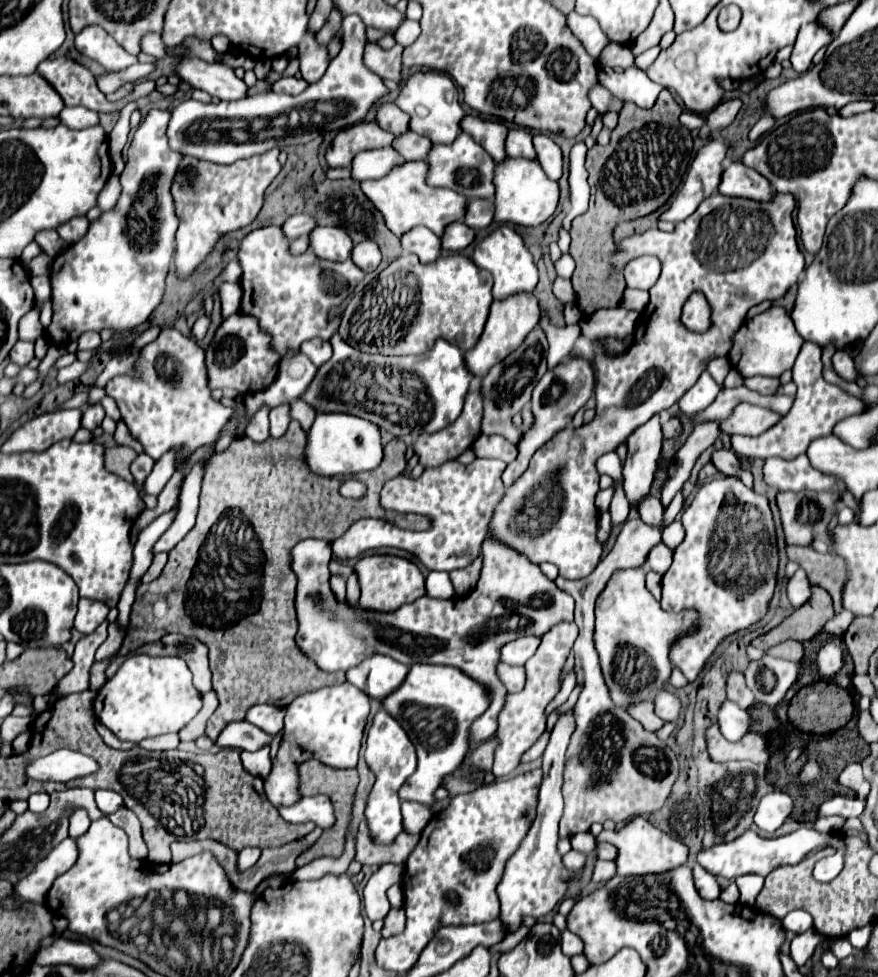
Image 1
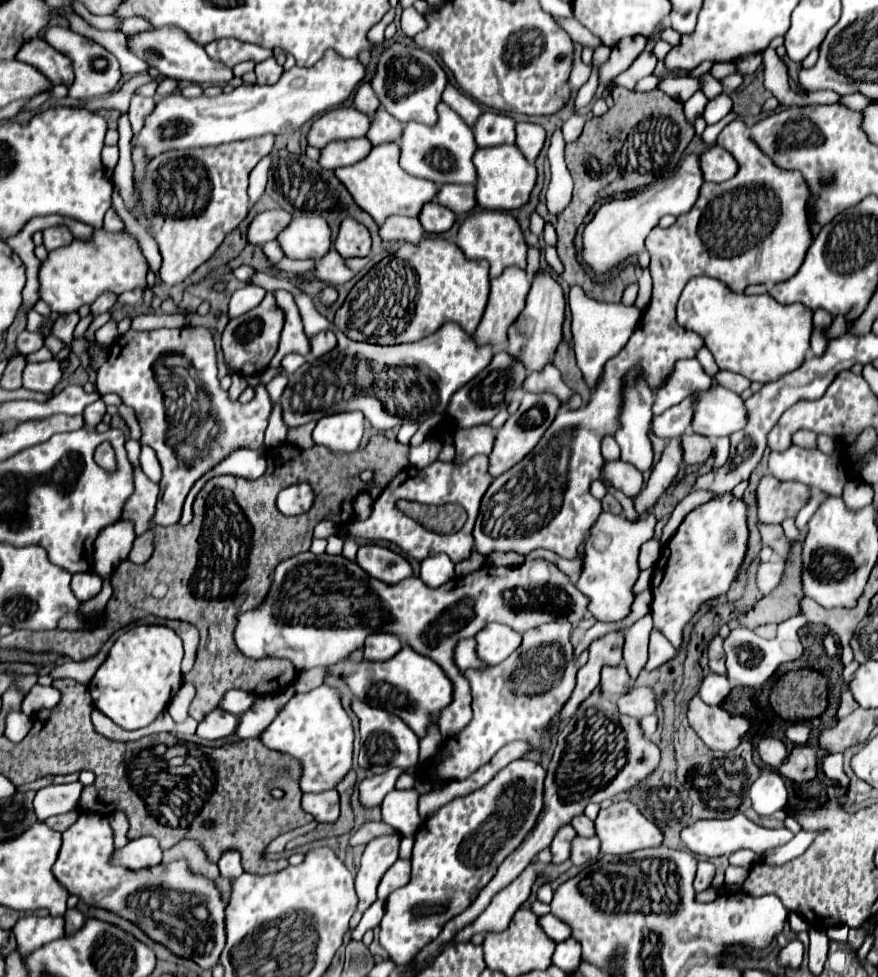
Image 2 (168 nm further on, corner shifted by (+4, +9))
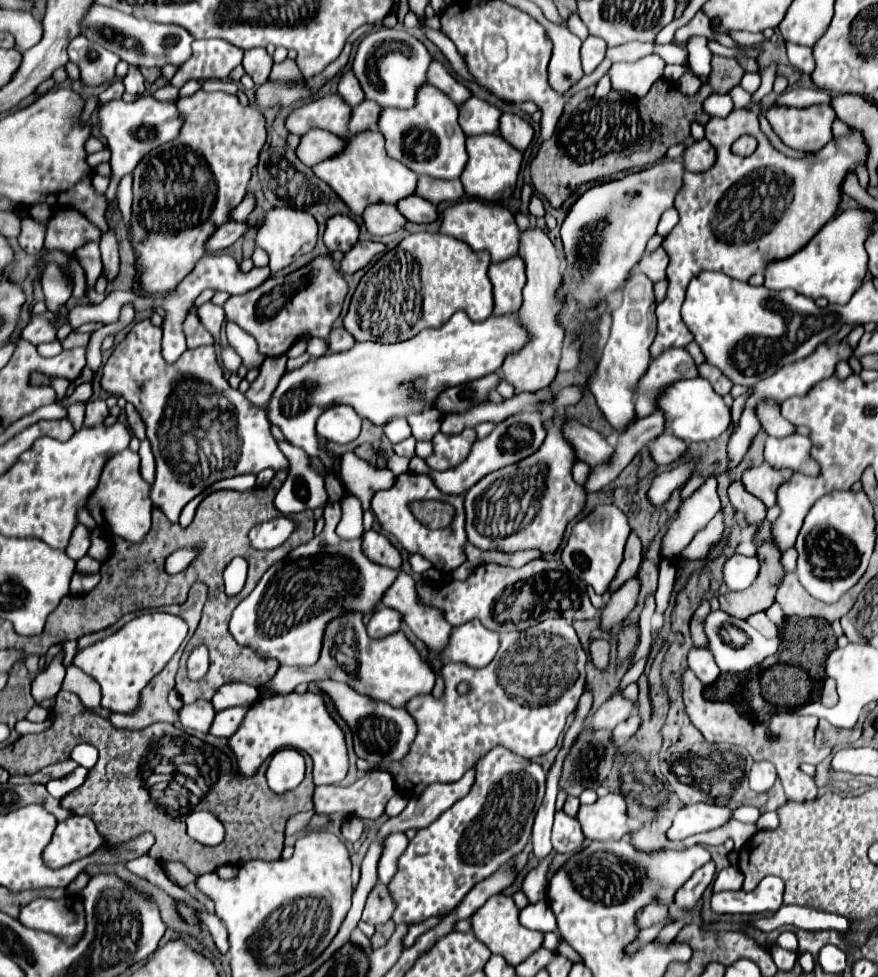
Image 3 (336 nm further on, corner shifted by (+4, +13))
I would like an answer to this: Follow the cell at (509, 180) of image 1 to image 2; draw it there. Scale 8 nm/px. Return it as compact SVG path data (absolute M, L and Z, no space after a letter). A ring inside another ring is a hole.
M496 145L478 149L474 155L474 165L478 171L476 181L476 199L478 207L486 211L514 211L524 207L530 201L530 193L536 187L538 171L534 163L530 163L516 145Z

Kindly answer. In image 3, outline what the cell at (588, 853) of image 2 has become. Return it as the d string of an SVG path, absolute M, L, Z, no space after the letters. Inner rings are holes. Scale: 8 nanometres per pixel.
M556 811L552 827L552 849L556 853L572 855L582 849L582 829L574 817L568 817L564 811Z

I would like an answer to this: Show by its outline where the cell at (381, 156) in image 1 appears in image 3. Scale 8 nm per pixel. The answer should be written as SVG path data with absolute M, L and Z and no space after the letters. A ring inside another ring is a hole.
M312 129L300 137L296 155L304 165L312 167L324 161L326 157L336 155L338 151L342 151L342 147L344 147L342 137L336 137L334 133L328 133L322 129Z

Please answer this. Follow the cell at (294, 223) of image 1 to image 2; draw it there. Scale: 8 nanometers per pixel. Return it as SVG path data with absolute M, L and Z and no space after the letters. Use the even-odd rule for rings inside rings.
M280 207L264 211L264 213L256 215L256 219L252 221L250 231L248 231L248 241L250 243L268 243L286 229L288 221L292 221L292 213L288 213Z

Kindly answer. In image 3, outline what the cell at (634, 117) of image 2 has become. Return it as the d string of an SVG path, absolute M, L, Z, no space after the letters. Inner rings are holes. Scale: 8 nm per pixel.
M714 55L712 73L708 75L708 81L702 83L696 95L684 95L676 83L668 79L658 79L644 97L620 95L616 91L610 91L610 95L616 95L614 99L584 99L566 121L558 123L556 133L540 145L536 159L532 159L530 175L536 191L544 195L554 207L560 207L572 193L572 189L578 187L572 183L604 181L612 179L612 173L640 171L654 165L656 159L666 155L666 149L670 145L688 141L692 121L700 121L704 125L710 119L710 115L704 113L702 103L712 93L728 93L740 83L742 75L744 69L736 59Z

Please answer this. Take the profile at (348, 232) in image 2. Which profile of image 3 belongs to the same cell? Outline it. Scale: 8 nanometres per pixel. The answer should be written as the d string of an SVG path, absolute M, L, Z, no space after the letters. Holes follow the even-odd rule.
M336 215L336 217L330 217L330 221L326 223L322 239L330 251L346 253L358 241L358 235L360 235L360 229L350 217Z

